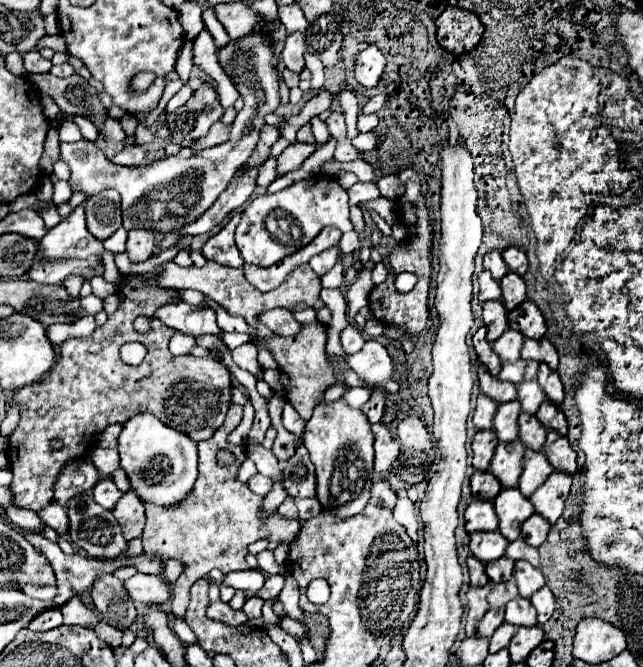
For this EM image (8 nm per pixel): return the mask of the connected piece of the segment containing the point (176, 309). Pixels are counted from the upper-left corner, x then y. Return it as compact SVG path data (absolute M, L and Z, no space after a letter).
M185 301L165 303L157 307L155 317L161 319L167 327L193 337L205 335L205 333L213 333L213 335L223 333L215 323L215 311L211 307L195 307Z

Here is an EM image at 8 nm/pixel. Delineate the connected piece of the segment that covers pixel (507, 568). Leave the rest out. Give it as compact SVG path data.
M501 557L497 561L487 563L487 575L489 575L491 583L495 583L495 581L509 581L511 573L513 573L513 567L515 567L513 559Z

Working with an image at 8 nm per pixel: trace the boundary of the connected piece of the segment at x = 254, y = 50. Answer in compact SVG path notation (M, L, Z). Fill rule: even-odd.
M247 37L247 41L231 41L217 51L219 63L225 73L237 83L237 89L245 101L245 107L233 121L231 139L215 149L195 153L183 147L177 155L167 155L161 161L141 167L123 167L105 159L105 155L93 143L61 143L61 159L71 167L69 185L73 191L95 195L103 189L117 189L123 201L123 227L125 229L151 229L159 233L171 233L189 225L203 215L215 199L225 191L231 177L243 167L247 157L257 145L263 117L279 105L279 71L271 67L273 49L267 49L259 37Z

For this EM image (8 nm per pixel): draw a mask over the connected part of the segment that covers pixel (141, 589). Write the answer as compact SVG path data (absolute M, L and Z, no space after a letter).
M141 575L125 581L127 593L133 601L139 601L143 605L163 605L171 599L171 587L161 575Z

